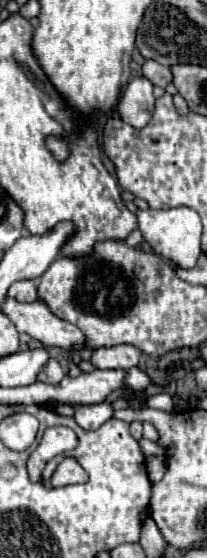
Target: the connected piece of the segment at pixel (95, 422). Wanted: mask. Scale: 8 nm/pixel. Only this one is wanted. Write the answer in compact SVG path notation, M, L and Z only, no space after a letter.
M107 401L95 403L95 405L75 407L75 419L83 429L99 429L111 417L113 417L113 407Z

